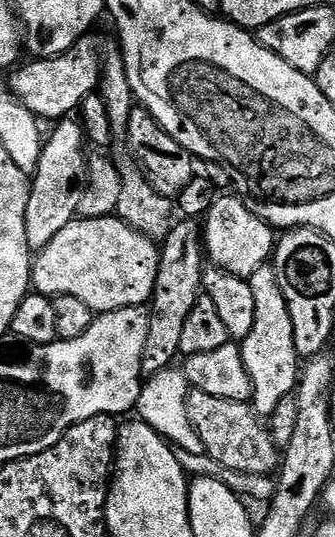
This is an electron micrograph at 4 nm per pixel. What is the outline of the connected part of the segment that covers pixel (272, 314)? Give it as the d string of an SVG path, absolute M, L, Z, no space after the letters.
M273 266L256 269L248 282L256 301L256 322L252 324L252 333L241 340L242 360L252 381L250 399L254 412L268 417L276 413L276 405L280 405L284 397L294 394L300 374L300 357L296 353L296 337L292 337L292 317L284 293L280 293L280 281L276 281Z

